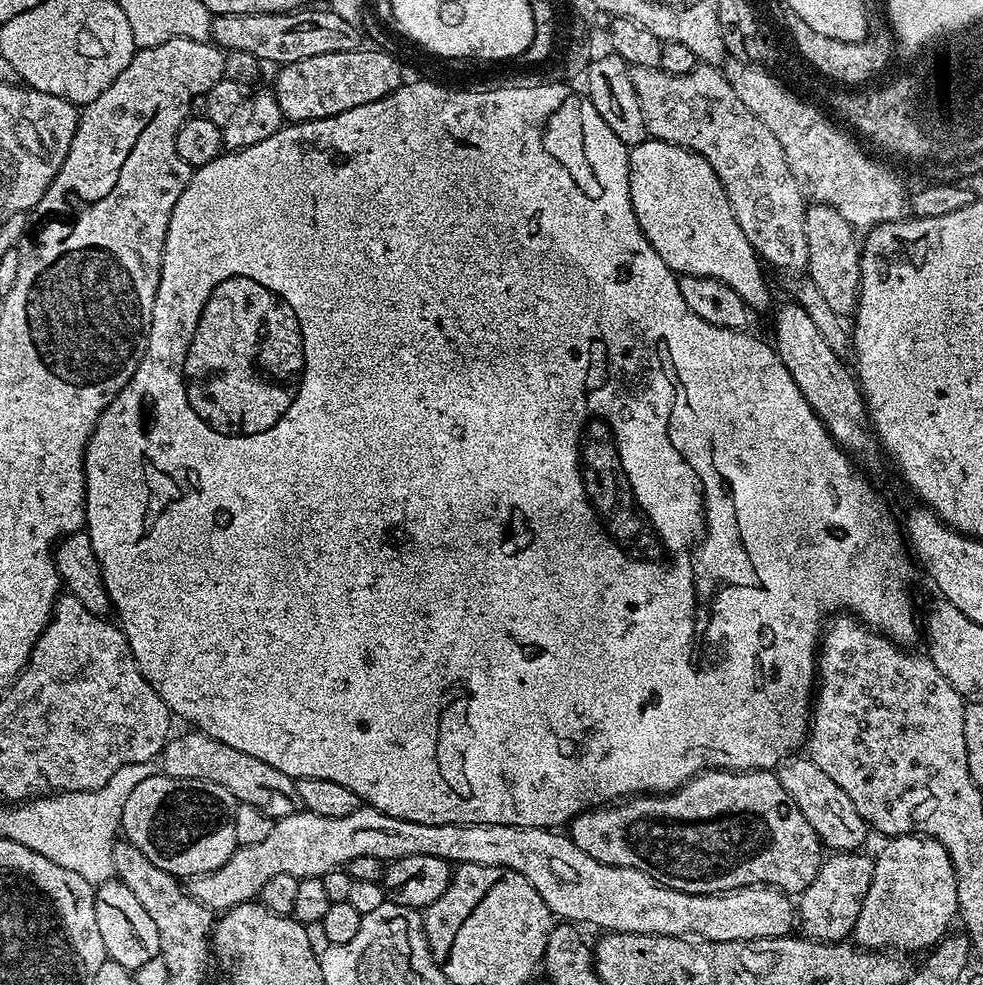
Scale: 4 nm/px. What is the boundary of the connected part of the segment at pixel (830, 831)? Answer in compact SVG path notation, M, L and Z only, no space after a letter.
M789 758L779 765L778 775L782 786L786 786L786 794L794 798L798 810L802 810L802 818L814 826L814 834L818 834L821 845L825 849L837 852L855 852L863 849L864 839L870 836L870 829L864 823L862 814L854 810L854 802L846 798L842 786L837 786L824 771L818 770L814 762L807 758Z

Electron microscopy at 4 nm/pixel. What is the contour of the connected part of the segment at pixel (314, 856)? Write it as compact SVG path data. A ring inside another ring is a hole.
M362 806L358 810L354 810L354 814L346 814L346 818L322 818L313 812L305 812L297 810L289 816L284 816L281 820L277 819L272 825L270 834L262 842L254 842L253 844L245 844L237 847L232 853L232 857L222 865L218 870L208 873L207 876L197 876L191 881L190 891L194 899L202 902L206 907L213 910L227 910L245 904L247 900L256 900L260 895L262 886L266 886L266 882L270 882L270 878L274 878L278 874L290 874L297 878L306 876L319 876L323 878L330 870L347 866L350 861L359 856L373 856L385 862L391 862L398 858L406 858L414 854L426 854L430 858L442 858L456 864L481 864L482 866L498 866L499 868L509 868L518 874L522 874L522 878L526 878L526 882L530 882L530 886L534 886L534 890L538 890L538 894L542 894L542 902L546 902L546 906L550 906L553 917L559 918L564 922L575 922L577 925L585 926L584 924L593 924L596 928L604 928L608 932L633 932L634 934L650 934L651 936L682 936L685 938L699 938L702 940L713 940L714 942L734 942L735 940L761 940L767 936L786 936L793 931L794 925L798 920L798 912L787 895L779 892L777 888L766 888L757 886L754 888L735 888L729 892L719 892L718 894L686 894L678 890L670 890L666 886L662 886L658 882L654 882L654 878L650 878L646 874L642 874L638 870L630 870L629 868L619 868L618 866L606 866L602 862L598 862L595 858L590 858L590 854L585 854L582 850L578 850L578 846L574 846L571 836L561 834L556 830L547 828L527 828L526 826L502 826L501 824L443 824L442 826L430 826L422 822L406 822L402 818L394 818L390 814L380 812L376 808Z

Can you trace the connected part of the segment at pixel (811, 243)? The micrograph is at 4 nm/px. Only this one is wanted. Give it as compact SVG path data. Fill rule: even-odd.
M813 203L806 214L808 266L806 274L840 316L851 317L860 297L860 250L857 229L829 204ZM857 236L857 240L856 240Z

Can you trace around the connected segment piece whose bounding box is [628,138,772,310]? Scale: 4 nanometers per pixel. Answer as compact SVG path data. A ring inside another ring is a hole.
M649 138L641 144L631 145L628 153L628 181L630 202L634 206L638 226L672 272L680 276L718 278L720 282L726 282L726 286L730 286L730 290L734 290L734 294L738 294L752 310L764 308L771 302L772 296L764 285L764 272L760 269L761 257L752 249L746 234L742 234L742 226L738 226L726 190L706 158L680 145Z

